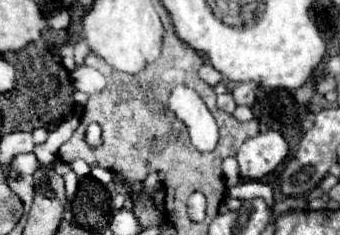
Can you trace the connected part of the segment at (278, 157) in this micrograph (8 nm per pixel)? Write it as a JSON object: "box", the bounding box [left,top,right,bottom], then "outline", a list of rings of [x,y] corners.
{"box":[237,131,289,179],"outline":[[[265,131],[247,139],[239,153],[237,161],[241,167],[243,179],[261,179],[275,171],[289,153],[289,145],[279,131]]]}

